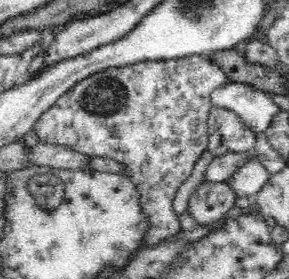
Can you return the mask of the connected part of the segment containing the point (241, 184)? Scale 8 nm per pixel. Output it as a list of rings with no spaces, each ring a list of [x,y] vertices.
[[[252,153],[236,168],[233,176],[226,180],[226,184],[238,197],[246,196],[252,199],[268,181],[269,175],[255,153]]]

